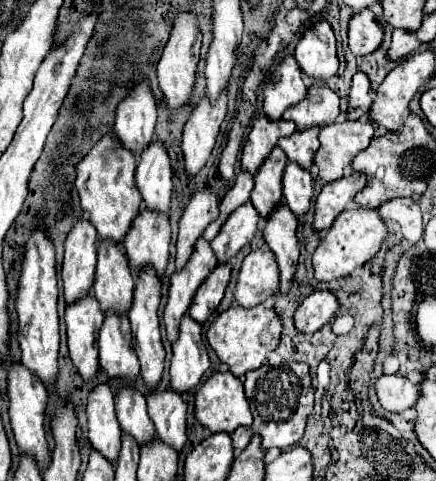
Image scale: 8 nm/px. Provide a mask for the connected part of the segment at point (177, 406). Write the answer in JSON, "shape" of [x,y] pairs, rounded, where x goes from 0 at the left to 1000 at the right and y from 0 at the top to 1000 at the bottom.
{"shape":[[[392,809],[360,817],[351,813],[337,825],[337,846],[342,846],[342,867],[356,879],[356,896],[365,900],[365,913],[401,929],[406,942],[420,938],[429,925],[429,842],[420,825]]]}

